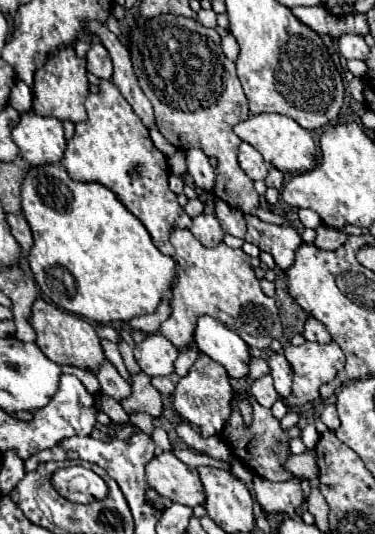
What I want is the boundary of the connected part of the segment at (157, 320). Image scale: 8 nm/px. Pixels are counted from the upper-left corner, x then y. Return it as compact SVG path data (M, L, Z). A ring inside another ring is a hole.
M166 292L164 298L162 298L162 302L160 302L160 306L158 306L158 310L154 314L132 318L128 322L128 326L134 328L134 330L140 330L144 334L154 334L154 332L158 332L160 324L170 316L170 312L172 312L172 308L170 308L170 292Z

